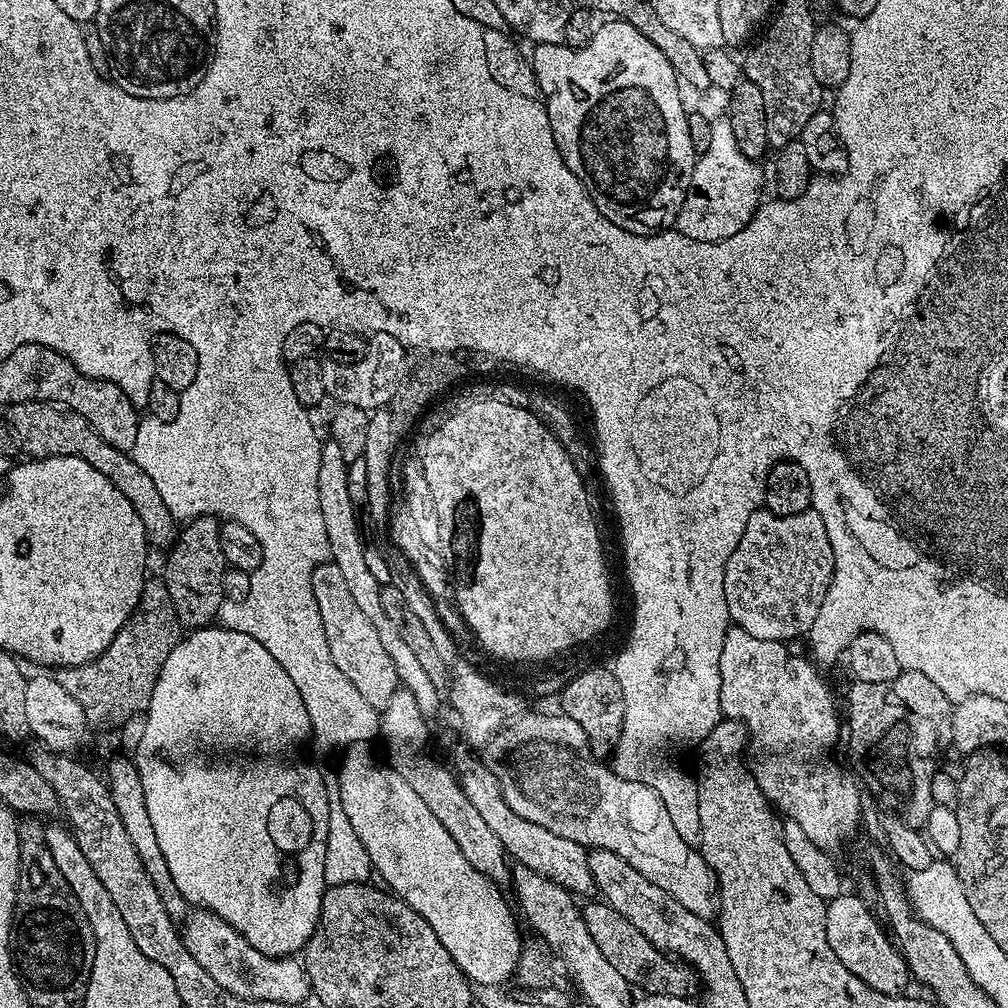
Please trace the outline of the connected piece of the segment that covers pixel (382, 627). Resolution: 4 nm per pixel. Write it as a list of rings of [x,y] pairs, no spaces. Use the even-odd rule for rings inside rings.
[[[329,439],[321,443],[318,502],[322,506],[322,522],[326,522],[326,538],[330,542],[328,554],[331,563],[336,564],[342,570],[342,575],[346,578],[347,589],[350,590],[355,605],[366,614],[368,621],[377,630],[379,637],[382,638],[383,649],[387,654],[395,657],[398,650],[406,649],[406,641],[403,640],[402,634],[398,634],[398,629],[394,626],[394,618],[389,618],[386,615],[386,609],[382,607],[382,594],[380,593],[382,586],[378,578],[374,578],[368,565],[369,553],[364,552],[364,540],[360,537],[360,520],[356,517],[358,508],[350,502],[350,489],[346,486],[347,473],[348,463],[346,458],[342,458],[342,449],[338,447],[338,442]]]

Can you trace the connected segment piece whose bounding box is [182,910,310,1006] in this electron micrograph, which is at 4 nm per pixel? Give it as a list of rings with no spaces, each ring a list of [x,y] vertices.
[[[189,911],[182,924],[182,935],[194,962],[198,962],[198,966],[218,982],[218,986],[230,990],[230,994],[238,994],[238,998],[290,1002],[293,1006],[300,1006],[310,996],[308,973],[299,959],[267,956],[262,954],[262,950],[254,950],[254,946],[250,946],[234,926],[210,912]]]

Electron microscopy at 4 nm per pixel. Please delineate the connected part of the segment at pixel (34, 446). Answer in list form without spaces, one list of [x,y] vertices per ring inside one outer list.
[[[46,400],[10,404],[6,412],[11,435],[20,439],[20,448],[25,452],[25,457],[41,460],[55,456],[77,456],[82,458],[82,462],[90,462],[98,474],[106,474],[106,478],[110,478],[110,482],[114,482],[114,486],[126,494],[126,502],[130,502],[130,506],[134,506],[134,514],[142,518],[149,545],[153,549],[163,550],[173,547],[177,540],[178,524],[168,513],[166,502],[162,502],[162,494],[158,494],[158,486],[154,486],[150,474],[146,474],[146,470],[142,470],[142,466],[138,466],[129,453],[110,446],[110,442],[99,436],[82,414],[71,412],[58,404],[49,404]]]

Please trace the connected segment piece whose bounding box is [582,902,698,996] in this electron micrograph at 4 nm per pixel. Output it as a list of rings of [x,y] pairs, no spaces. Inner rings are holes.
[[[599,903],[583,905],[586,930],[590,930],[590,938],[594,938],[598,950],[602,950],[602,958],[606,958],[606,962],[610,962],[610,966],[614,966],[622,978],[626,978],[629,986],[644,994],[653,992],[671,996],[688,996],[698,988],[698,977],[687,964],[656,948],[654,942],[650,942],[650,938],[646,938],[646,934],[634,926],[634,922],[618,914],[611,904]]]

